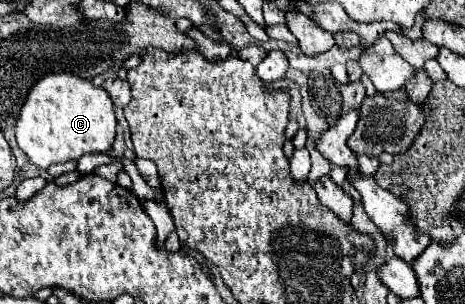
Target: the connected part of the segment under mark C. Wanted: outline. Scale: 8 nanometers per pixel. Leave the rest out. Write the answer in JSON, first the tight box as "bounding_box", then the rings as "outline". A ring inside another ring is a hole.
{"bounding_box":[16,73,116,169],"outline":[[[48,73],[36,81],[16,121],[18,147],[40,169],[80,159],[84,153],[108,153],[114,135],[116,117],[110,95],[88,79],[70,73]]]}

